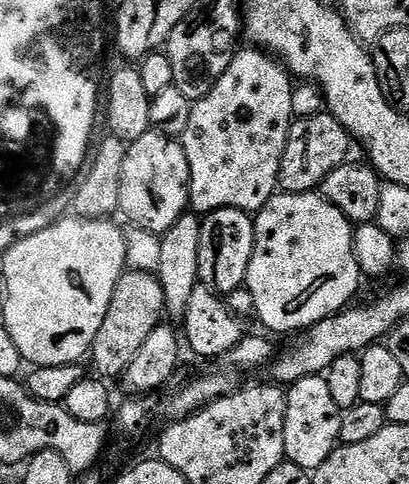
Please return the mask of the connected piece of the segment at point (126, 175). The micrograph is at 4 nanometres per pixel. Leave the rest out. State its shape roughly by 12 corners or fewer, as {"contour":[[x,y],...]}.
{"contour":[[180,142],[128,144],[119,211],[164,235],[189,207]]}

